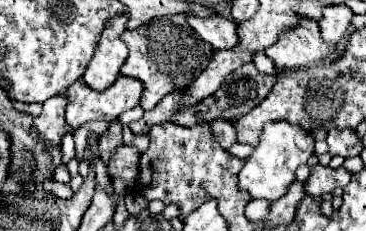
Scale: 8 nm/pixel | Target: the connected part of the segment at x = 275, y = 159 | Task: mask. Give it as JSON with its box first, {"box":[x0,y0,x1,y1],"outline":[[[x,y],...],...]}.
{"box":[239,121,313,201],"outline":[[[287,121],[267,123],[259,137],[259,145],[247,157],[243,169],[239,171],[239,189],[249,191],[251,197],[255,199],[277,201],[287,193],[289,185],[295,181],[297,167],[307,163],[311,155],[313,155],[313,137],[307,129],[299,129],[297,125],[291,125]]]}

